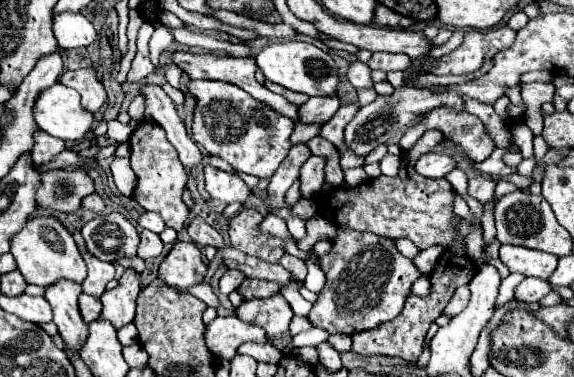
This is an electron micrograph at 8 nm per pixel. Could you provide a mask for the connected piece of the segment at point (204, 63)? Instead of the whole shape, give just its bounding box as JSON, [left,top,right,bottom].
[172,50,300,122]

